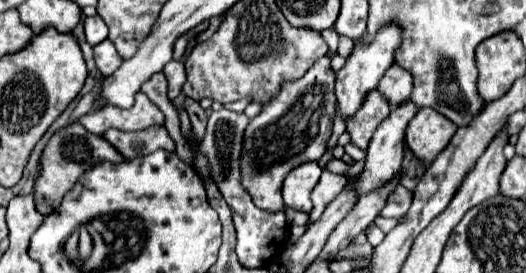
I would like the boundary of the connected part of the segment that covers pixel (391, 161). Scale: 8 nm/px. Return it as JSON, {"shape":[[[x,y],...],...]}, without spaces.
{"shape":[[[411,100],[395,106],[391,110],[391,114],[379,124],[379,128],[375,130],[373,138],[371,138],[371,144],[367,148],[367,164],[365,164],[365,170],[361,172],[361,180],[357,184],[359,192],[369,192],[371,188],[379,188],[381,184],[385,184],[387,180],[391,180],[391,176],[401,168],[401,162],[403,162],[403,156],[405,156],[405,128],[409,124],[409,120],[417,114],[417,106],[411,104]]]}

